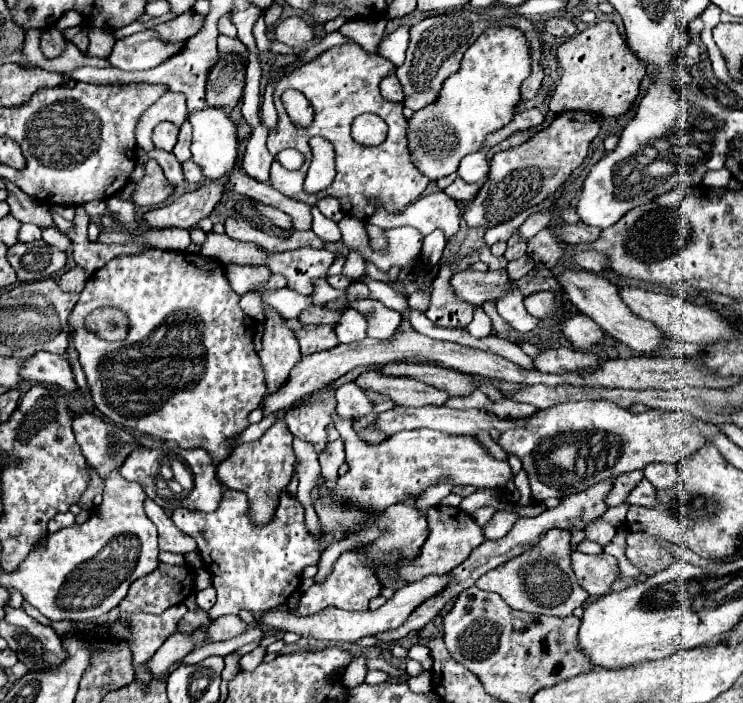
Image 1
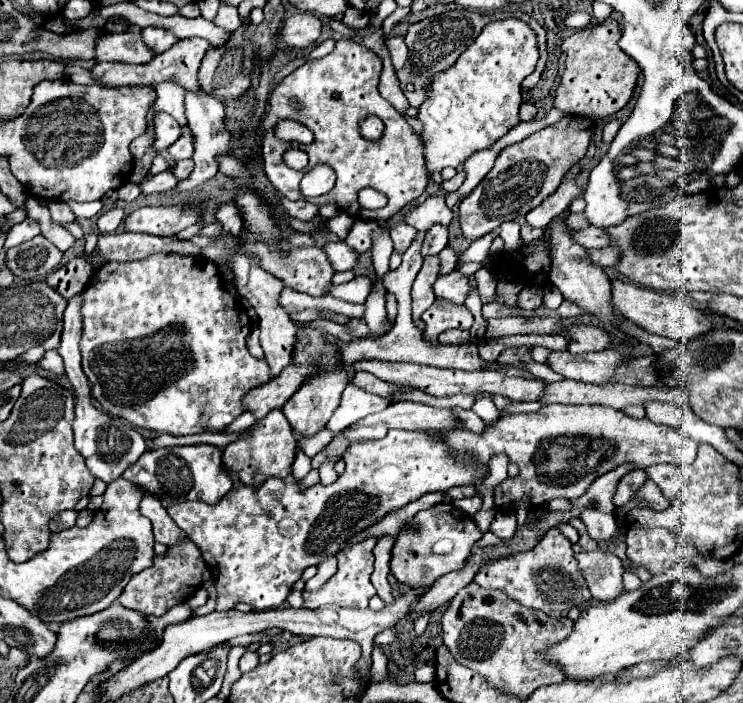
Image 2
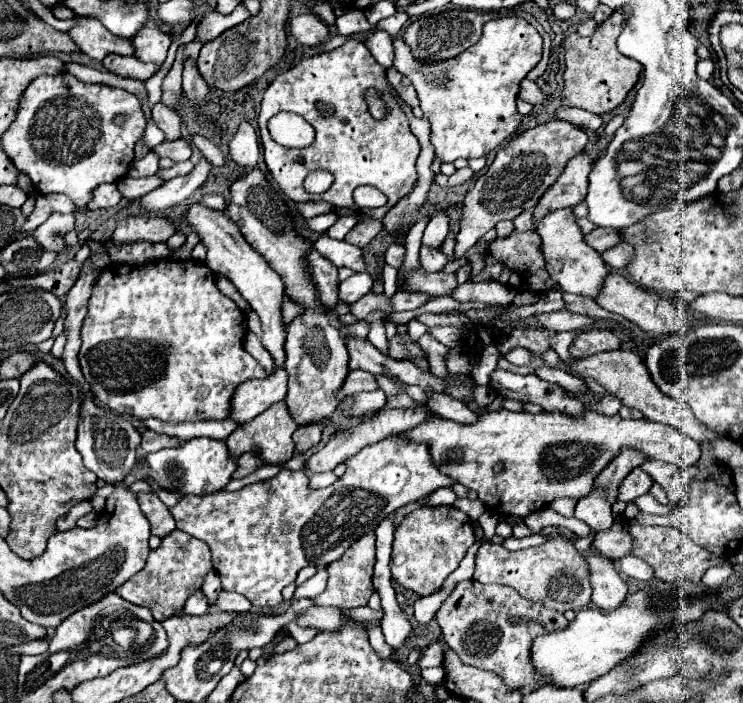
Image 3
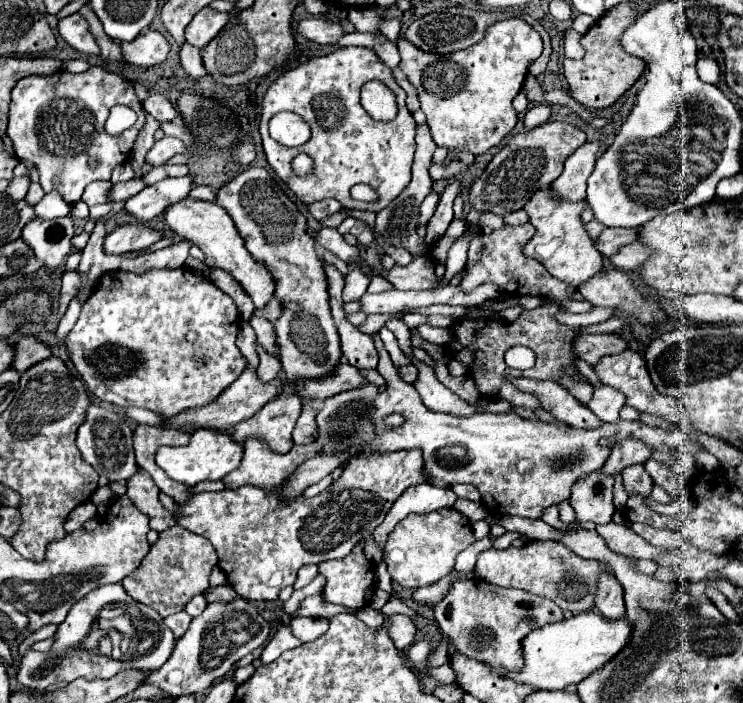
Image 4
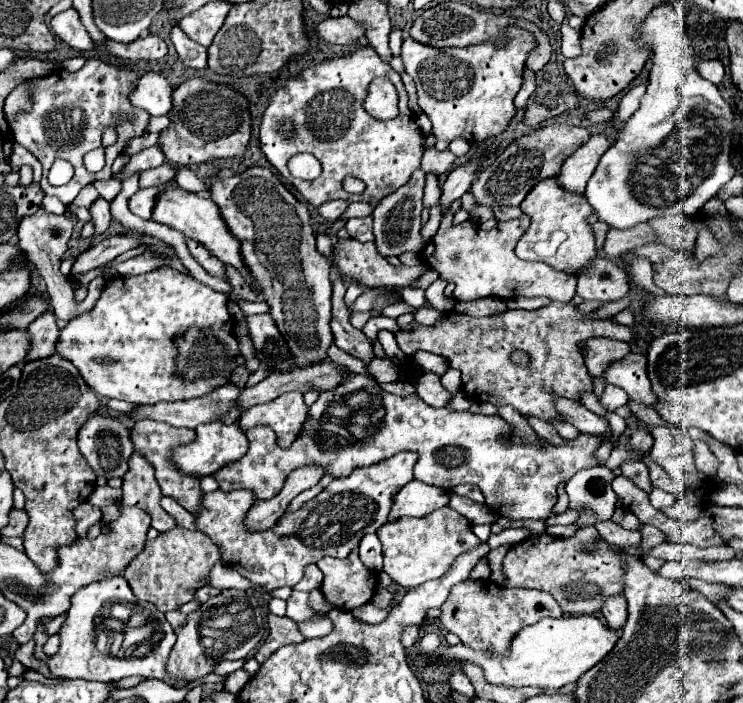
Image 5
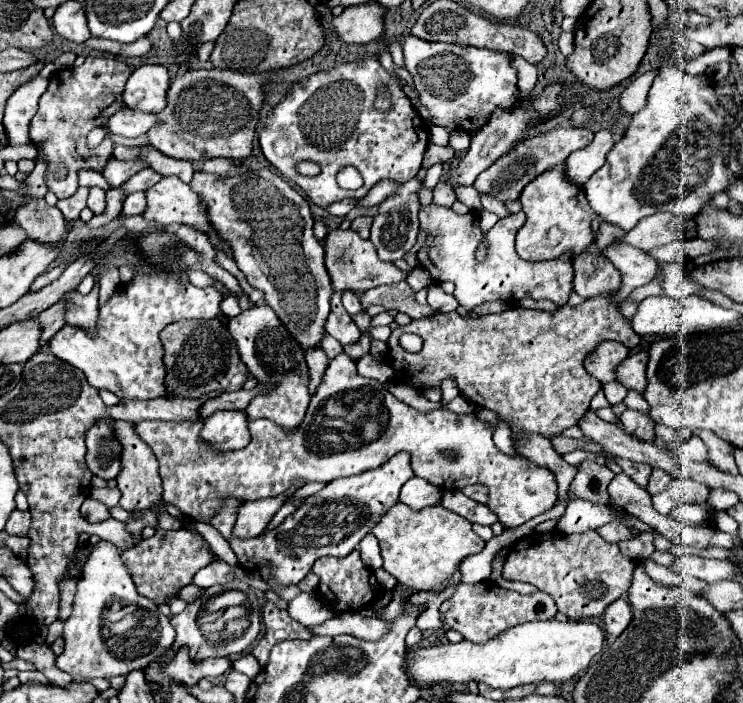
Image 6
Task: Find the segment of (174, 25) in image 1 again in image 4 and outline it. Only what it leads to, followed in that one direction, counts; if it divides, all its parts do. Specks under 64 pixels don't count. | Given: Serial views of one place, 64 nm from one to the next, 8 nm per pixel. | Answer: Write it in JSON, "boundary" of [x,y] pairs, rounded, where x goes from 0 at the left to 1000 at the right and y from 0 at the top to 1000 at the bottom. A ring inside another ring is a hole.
{"boundary":[[[197,43],[178,60],[162,63],[167,83],[180,94],[210,94],[223,85],[226,77],[226,57],[210,46]]]}

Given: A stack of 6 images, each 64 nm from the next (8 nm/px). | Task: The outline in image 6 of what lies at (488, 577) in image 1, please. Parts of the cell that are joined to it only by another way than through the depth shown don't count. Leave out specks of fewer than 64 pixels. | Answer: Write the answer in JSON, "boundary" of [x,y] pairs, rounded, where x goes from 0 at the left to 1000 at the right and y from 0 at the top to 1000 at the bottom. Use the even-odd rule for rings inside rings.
{"boundary":[[[797,754],[783,757],[783,760],[756,760],[756,757],[724,760],[724,757],[719,757],[719,760],[713,760],[713,762],[708,762],[708,765],[692,771],[692,774],[684,780],[684,791],[681,791],[681,802],[678,802],[678,822],[694,825],[694,828],[711,828],[711,831],[721,834],[724,839],[740,845],[740,848],[746,851],[751,868],[754,868],[756,873],[762,873],[767,882],[786,882],[786,879],[802,879],[802,876],[808,876],[818,859],[824,859],[826,853],[832,853],[834,848],[840,848],[840,845],[845,842],[845,836],[848,836],[848,831],[851,831],[851,811],[853,811],[853,805],[856,805],[856,799],[848,797],[848,794],[843,794],[843,791],[832,782],[832,774],[818,774],[813,765],[808,765],[808,762],[805,762],[802,757],[797,757]]]}

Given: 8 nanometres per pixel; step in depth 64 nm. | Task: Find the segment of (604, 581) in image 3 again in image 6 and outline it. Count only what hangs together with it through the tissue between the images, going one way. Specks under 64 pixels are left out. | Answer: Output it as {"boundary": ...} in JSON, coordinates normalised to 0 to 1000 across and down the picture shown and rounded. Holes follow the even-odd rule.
{"boundary":[[[837,848],[834,853],[826,853],[816,868],[813,868],[813,896],[818,908],[829,908],[834,905],[843,890],[851,882],[851,865],[845,859],[845,853]]]}

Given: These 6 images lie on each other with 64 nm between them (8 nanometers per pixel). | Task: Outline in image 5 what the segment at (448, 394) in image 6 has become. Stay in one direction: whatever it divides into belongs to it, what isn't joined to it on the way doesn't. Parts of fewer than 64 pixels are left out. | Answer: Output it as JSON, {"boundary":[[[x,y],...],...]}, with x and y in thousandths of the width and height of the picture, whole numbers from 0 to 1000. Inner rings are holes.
{"boundary":[[[603,522],[602,528],[594,535],[595,548],[606,558],[614,560],[620,550],[620,529],[614,523]]]}

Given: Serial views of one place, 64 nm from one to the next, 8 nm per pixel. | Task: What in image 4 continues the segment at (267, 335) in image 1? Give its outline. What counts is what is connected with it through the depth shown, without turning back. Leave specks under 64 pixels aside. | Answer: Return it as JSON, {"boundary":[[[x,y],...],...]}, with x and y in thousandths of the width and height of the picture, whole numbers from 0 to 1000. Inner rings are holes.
{"boundary":[[[250,282],[240,290],[231,290],[221,302],[221,316],[240,336],[258,341],[269,356],[275,356],[275,361],[277,361],[275,376],[283,384],[291,384],[291,381],[304,384],[339,424],[345,438],[355,438],[369,424],[369,413],[371,413],[369,393],[347,370],[342,370],[339,361],[328,353],[328,341],[323,339],[318,321],[312,319],[312,310],[307,307],[307,302],[299,293],[293,293],[288,287],[269,287],[261,282]]]}

